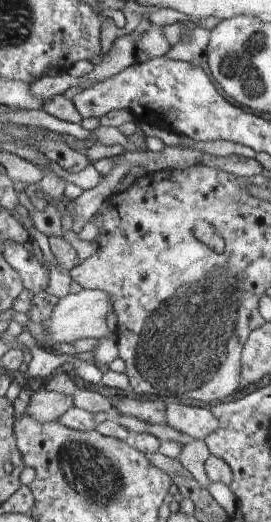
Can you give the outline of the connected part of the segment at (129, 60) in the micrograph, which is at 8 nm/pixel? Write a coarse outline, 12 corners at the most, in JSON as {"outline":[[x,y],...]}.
{"outline":[[136,32],[117,38],[85,82],[64,95],[72,99],[85,86],[102,83],[135,64]]}

